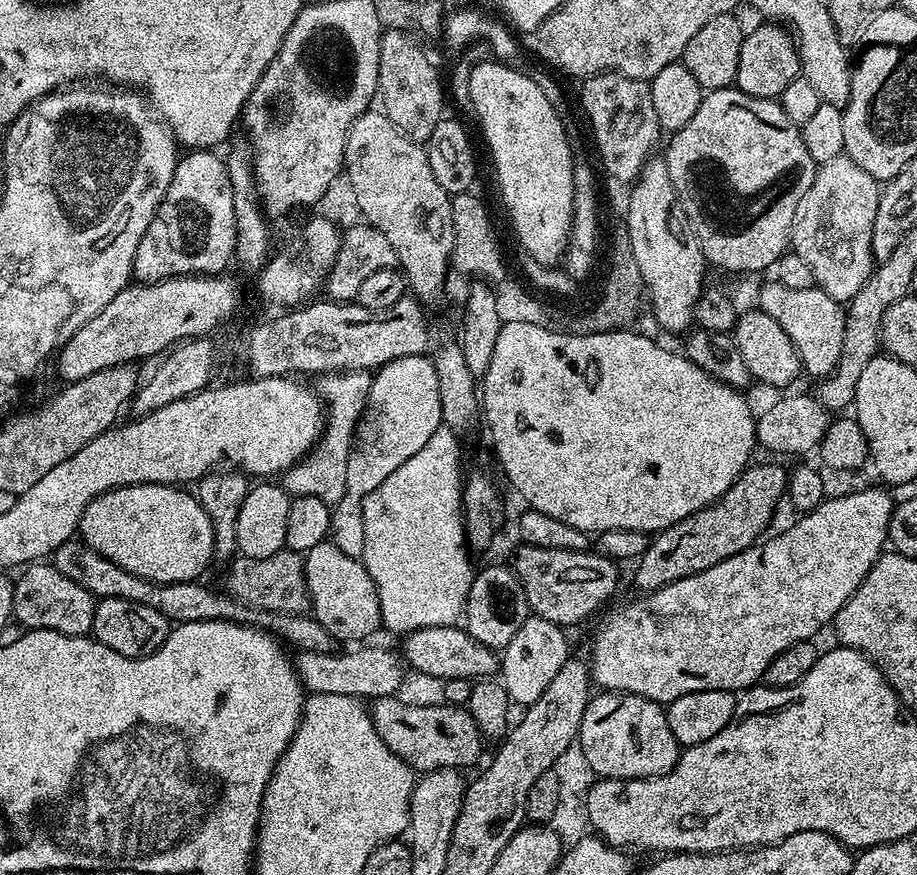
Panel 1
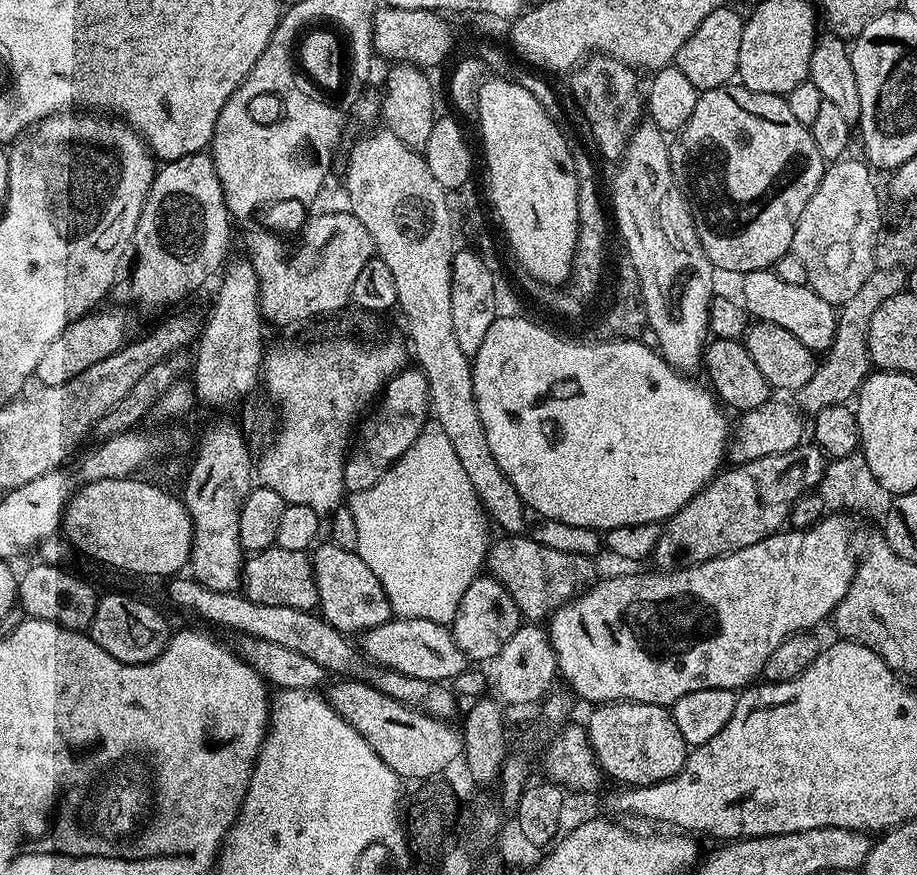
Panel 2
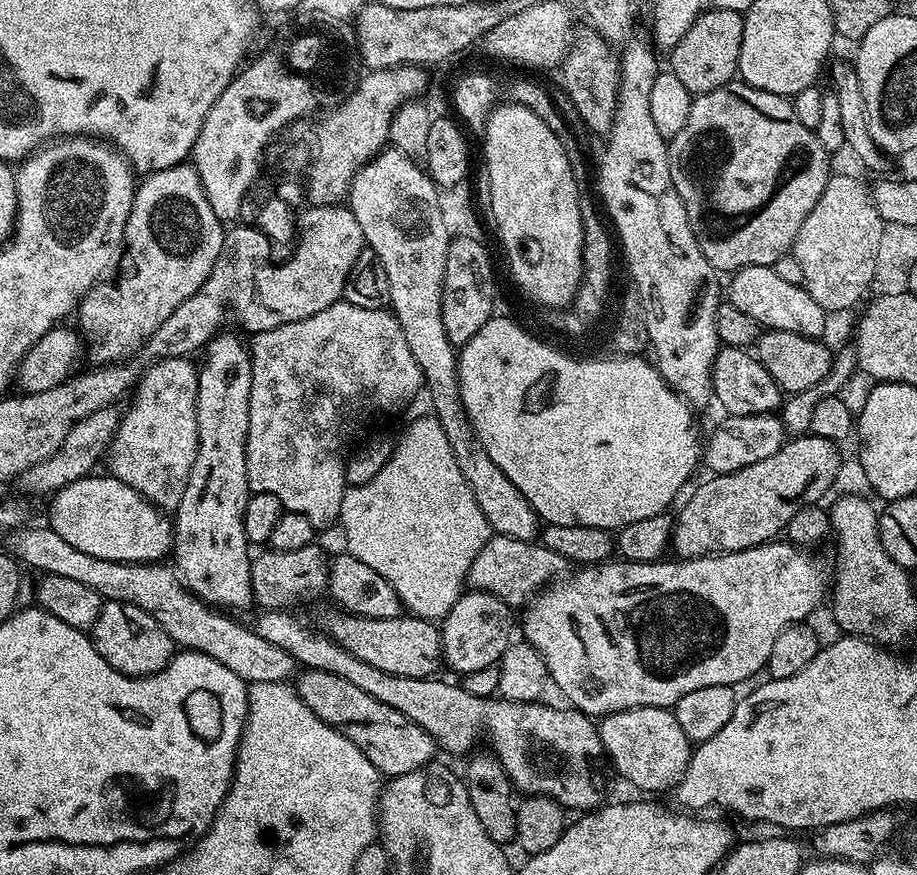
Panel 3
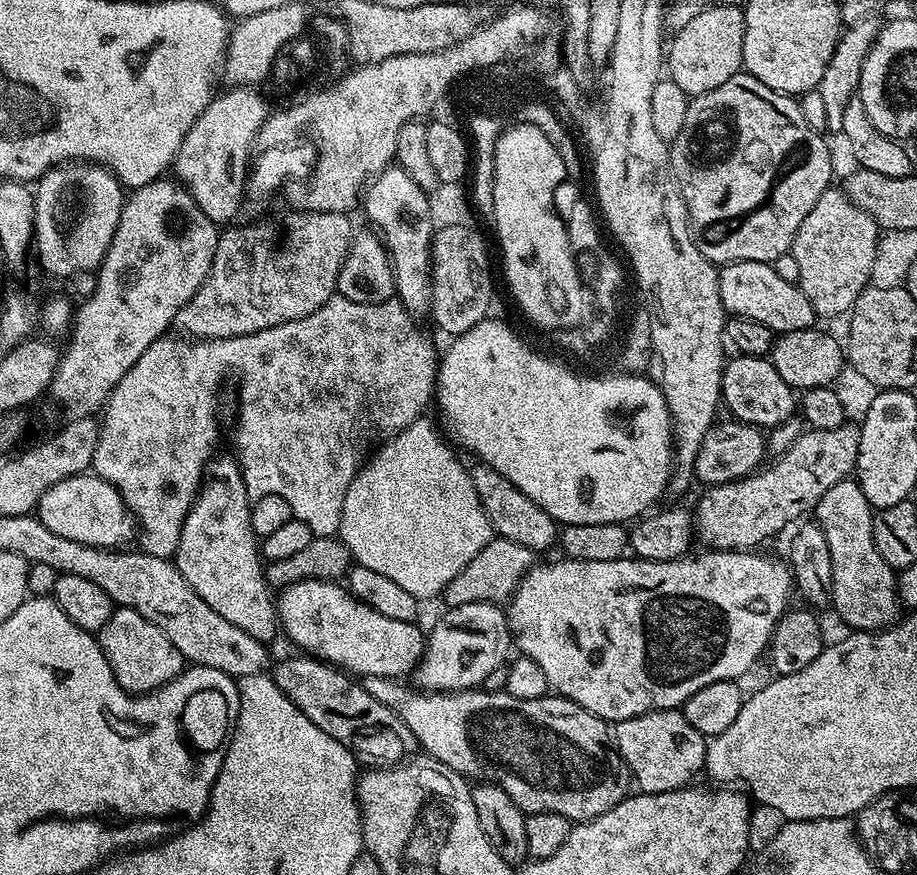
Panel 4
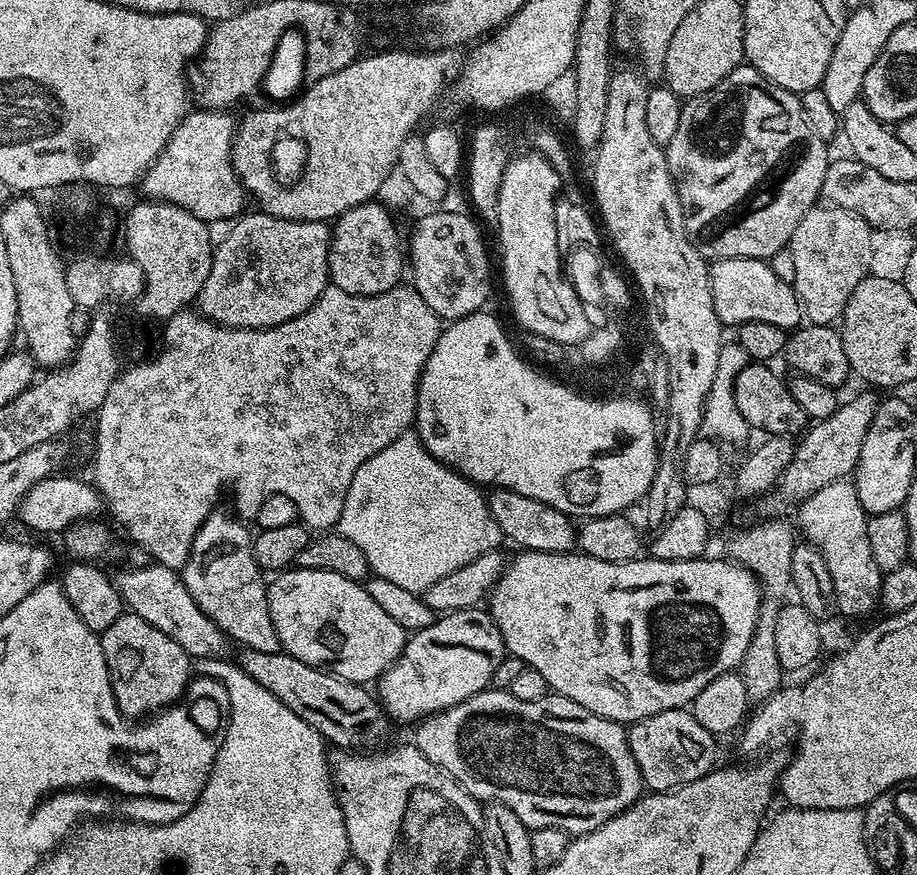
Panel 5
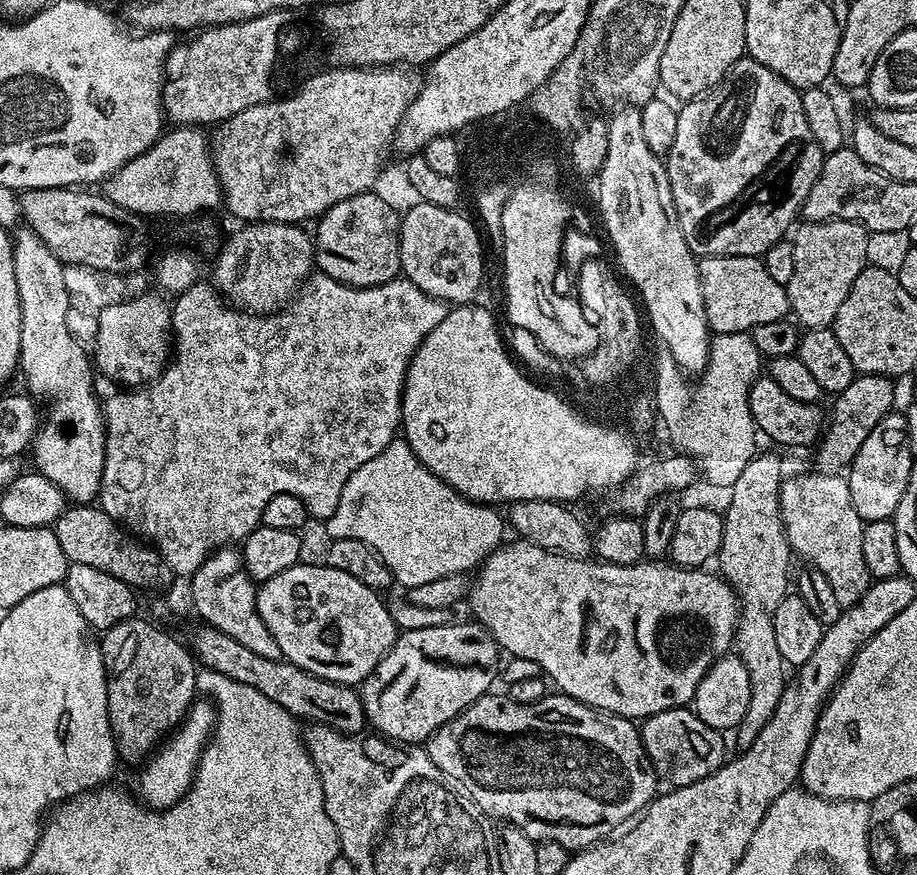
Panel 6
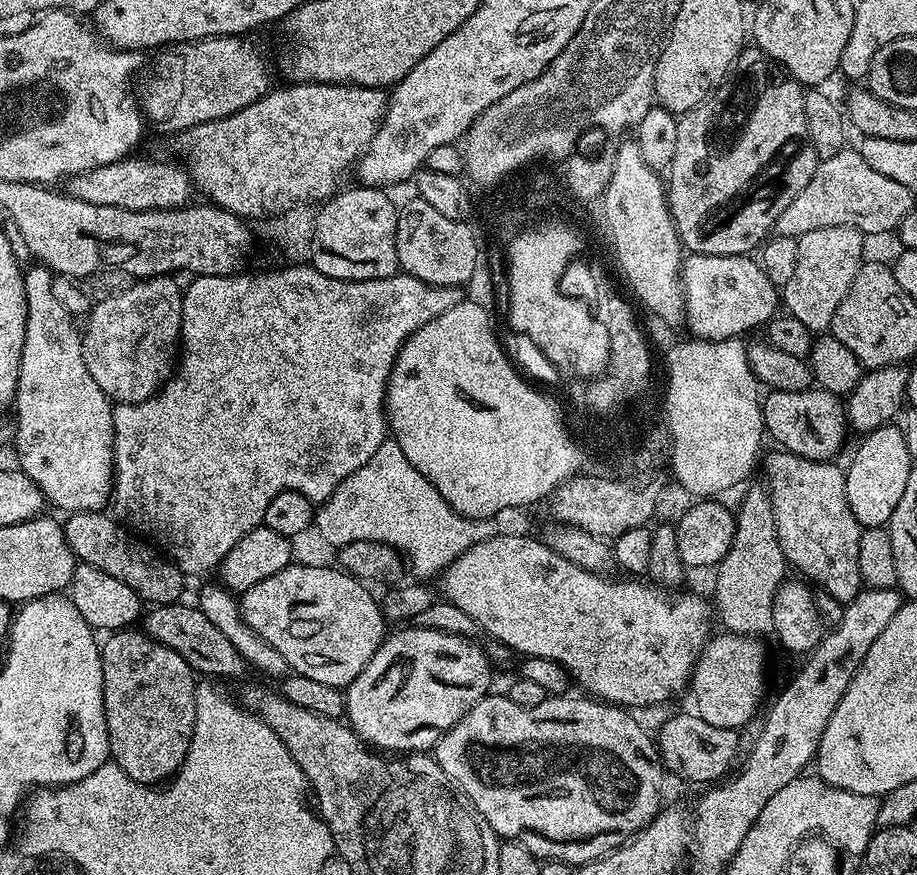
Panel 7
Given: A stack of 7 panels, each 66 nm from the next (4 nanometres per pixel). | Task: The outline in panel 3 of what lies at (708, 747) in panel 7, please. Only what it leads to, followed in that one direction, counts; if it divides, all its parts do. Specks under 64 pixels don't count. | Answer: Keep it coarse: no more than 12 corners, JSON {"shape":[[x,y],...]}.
{"shape":[[631,708],[598,724],[605,757],[644,792],[675,789],[693,741],[675,711]]}

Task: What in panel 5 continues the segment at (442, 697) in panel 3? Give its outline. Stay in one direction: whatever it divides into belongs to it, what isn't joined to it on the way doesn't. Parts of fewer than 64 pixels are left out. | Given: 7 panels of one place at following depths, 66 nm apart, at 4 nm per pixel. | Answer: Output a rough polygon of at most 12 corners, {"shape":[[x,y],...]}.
{"shape":[[485,690],[415,746],[530,830],[642,795],[625,725]]}

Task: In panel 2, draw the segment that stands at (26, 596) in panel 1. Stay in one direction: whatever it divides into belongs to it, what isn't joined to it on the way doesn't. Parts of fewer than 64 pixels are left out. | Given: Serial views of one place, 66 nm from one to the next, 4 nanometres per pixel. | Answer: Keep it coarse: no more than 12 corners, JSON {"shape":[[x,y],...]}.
{"shape":[[56,564],[18,580],[23,615],[88,630],[100,596]]}

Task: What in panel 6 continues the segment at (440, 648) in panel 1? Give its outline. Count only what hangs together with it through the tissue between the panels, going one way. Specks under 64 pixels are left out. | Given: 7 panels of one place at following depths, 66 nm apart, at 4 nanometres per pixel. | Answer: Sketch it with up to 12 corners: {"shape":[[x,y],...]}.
{"shape":[[301,562],[256,605],[283,659],[359,686],[396,645],[377,589]]}

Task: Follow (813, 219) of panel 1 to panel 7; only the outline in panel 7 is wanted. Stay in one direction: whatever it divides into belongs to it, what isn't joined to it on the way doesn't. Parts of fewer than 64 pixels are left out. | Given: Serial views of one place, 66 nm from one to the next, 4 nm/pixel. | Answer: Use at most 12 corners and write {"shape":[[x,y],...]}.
{"shape":[[822,226],[798,237],[782,286],[787,315],[813,334],[831,329],[864,235]]}

